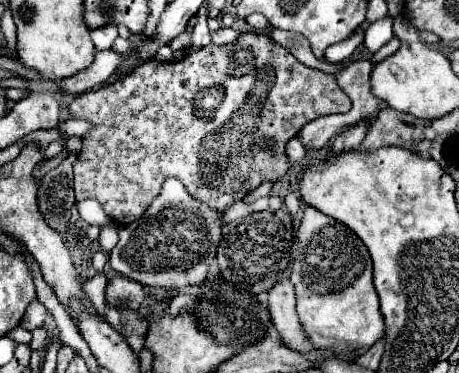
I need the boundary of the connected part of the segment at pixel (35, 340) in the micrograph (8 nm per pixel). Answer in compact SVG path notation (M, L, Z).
M38 327L32 331L32 341L30 341L30 349L46 349L48 345L48 329L46 327Z

